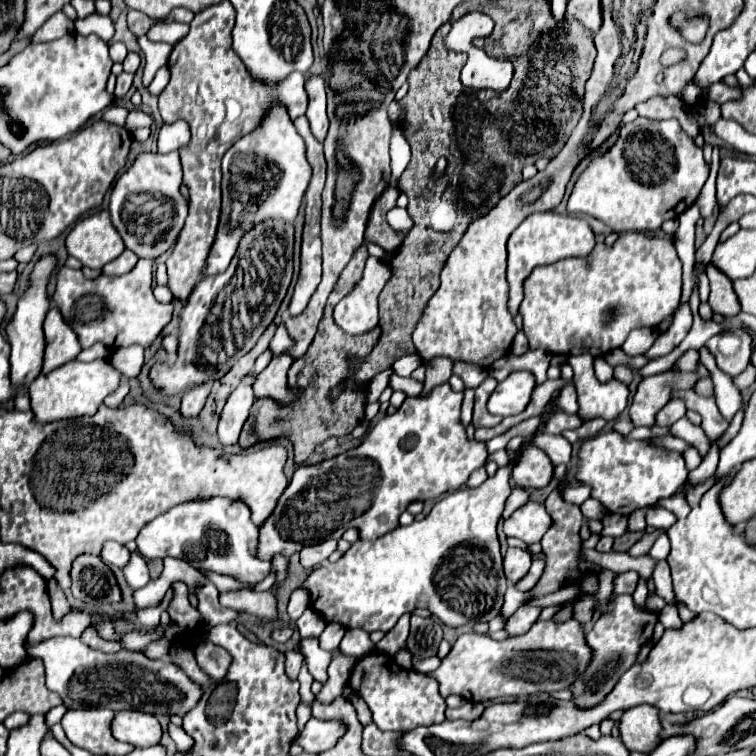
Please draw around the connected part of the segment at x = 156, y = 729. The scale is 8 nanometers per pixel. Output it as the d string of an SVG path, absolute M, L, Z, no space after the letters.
M117 712L111 730L117 740L131 742L135 748L155 746L163 736L159 720L145 712Z

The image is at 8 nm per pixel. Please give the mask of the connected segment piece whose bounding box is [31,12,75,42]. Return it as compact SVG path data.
M55 12L33 36L31 42L49 42L55 38L61 38L65 34L69 34L73 28L73 20L69 20L63 12Z

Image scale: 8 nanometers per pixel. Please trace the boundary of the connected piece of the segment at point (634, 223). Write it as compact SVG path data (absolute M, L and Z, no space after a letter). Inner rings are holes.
M637 116L635 122L623 124L617 142L581 172L567 212L595 216L619 234L629 230L657 230L661 222L677 218L695 202L707 178L709 164L703 158L703 150L681 128L679 120Z

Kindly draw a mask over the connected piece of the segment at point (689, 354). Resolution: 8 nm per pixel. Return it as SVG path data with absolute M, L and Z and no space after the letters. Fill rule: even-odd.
M691 348L681 354L681 358L671 366L671 370L673 372L697 372L697 364L699 364L699 352Z

